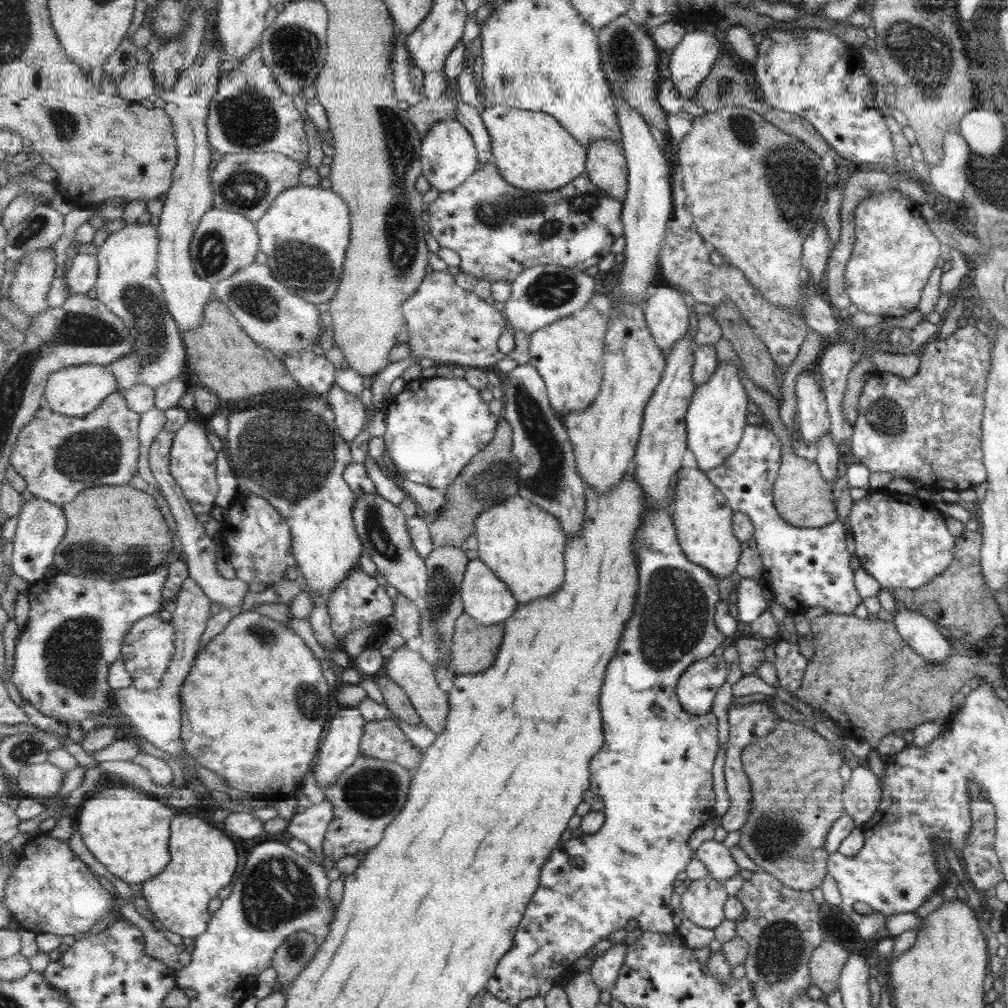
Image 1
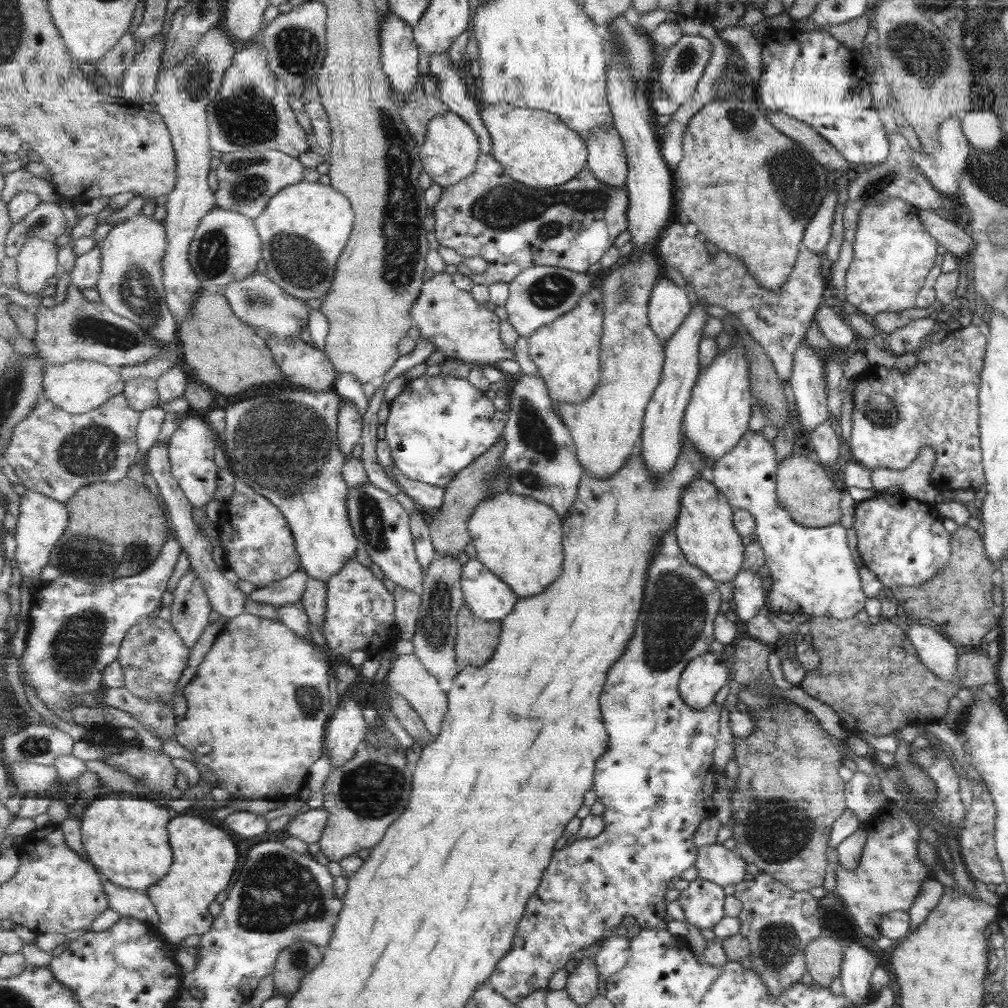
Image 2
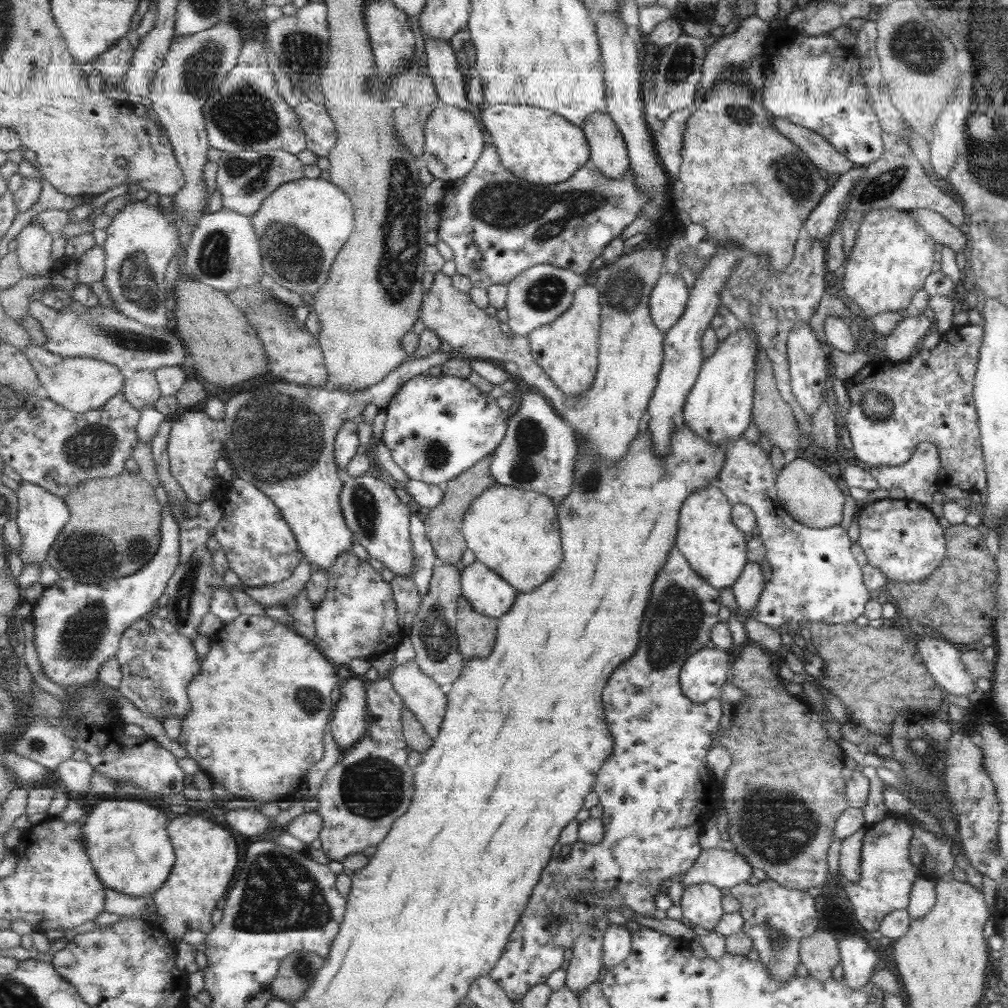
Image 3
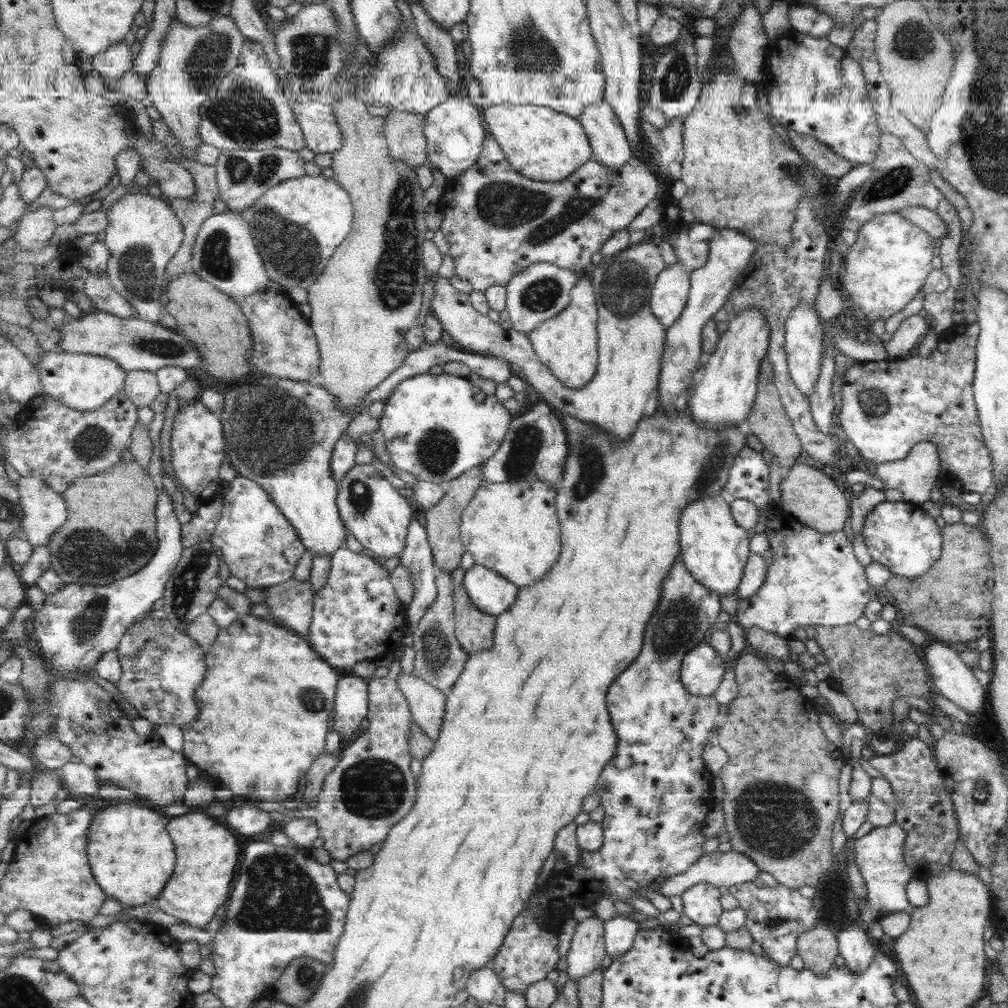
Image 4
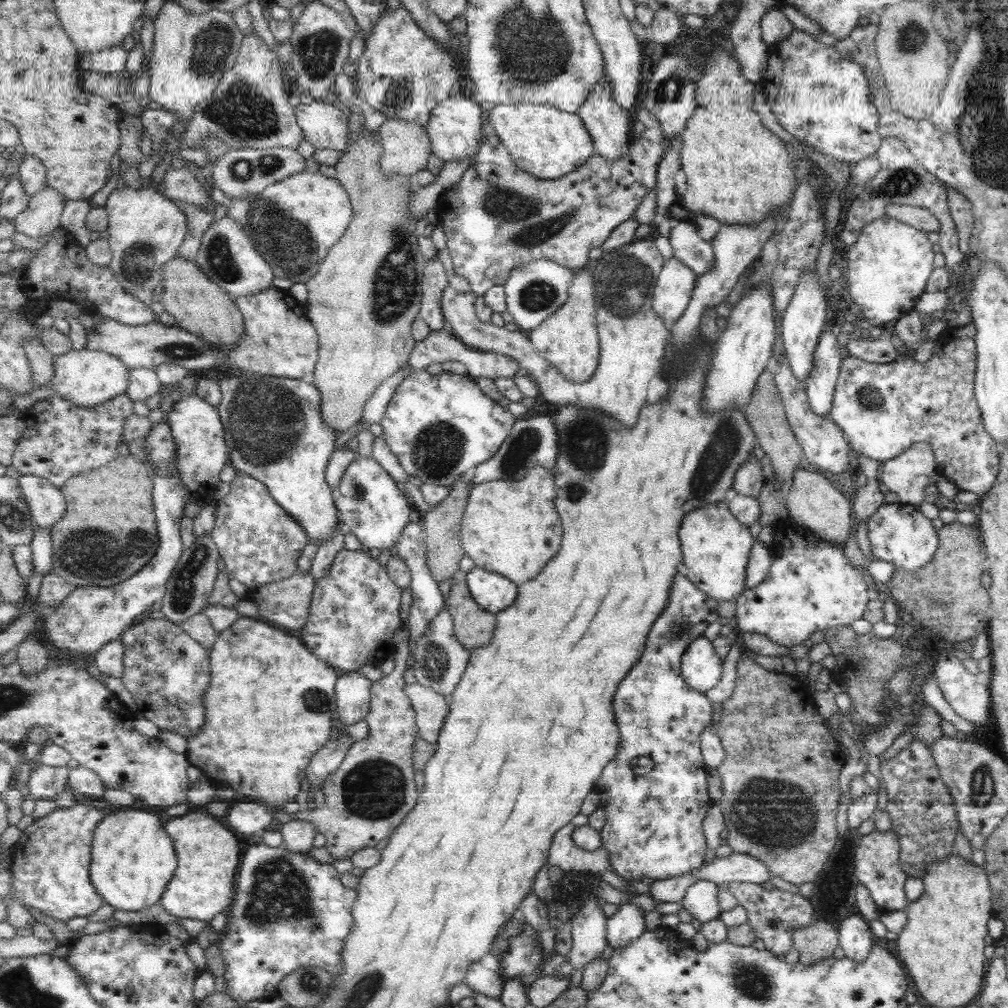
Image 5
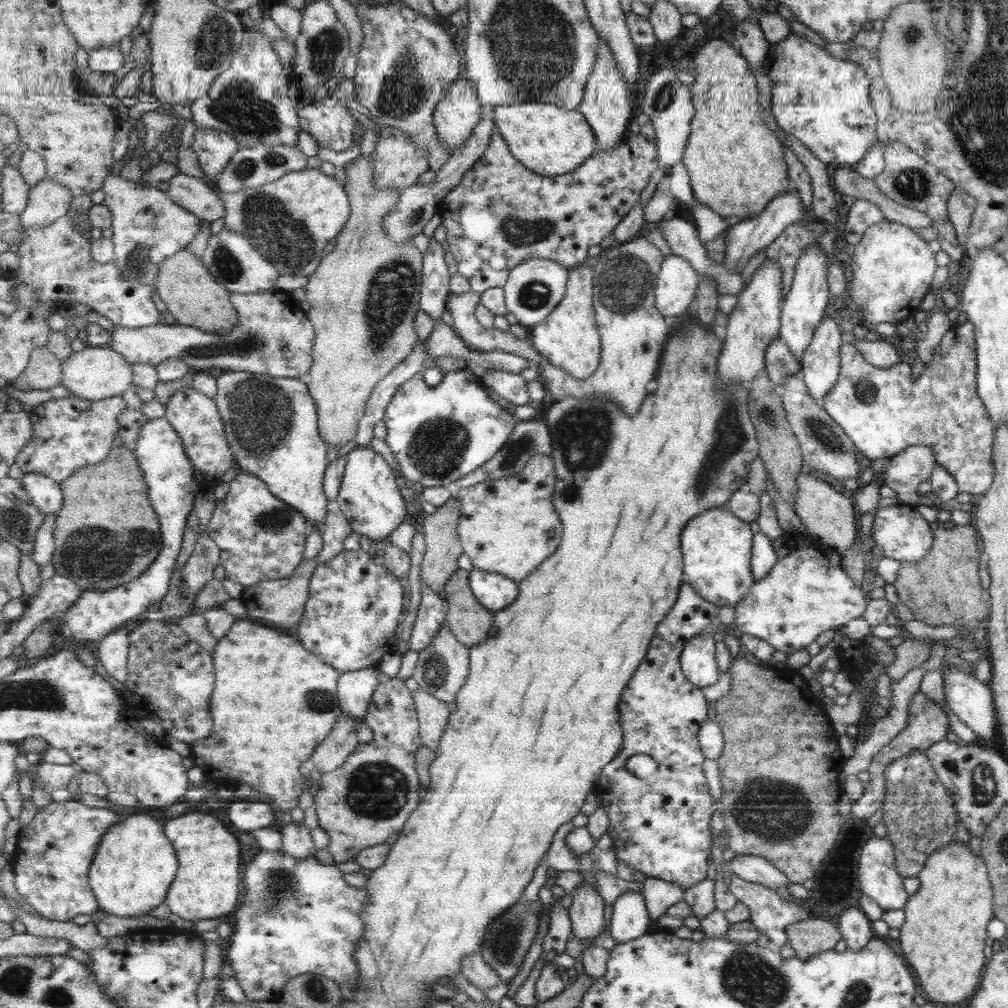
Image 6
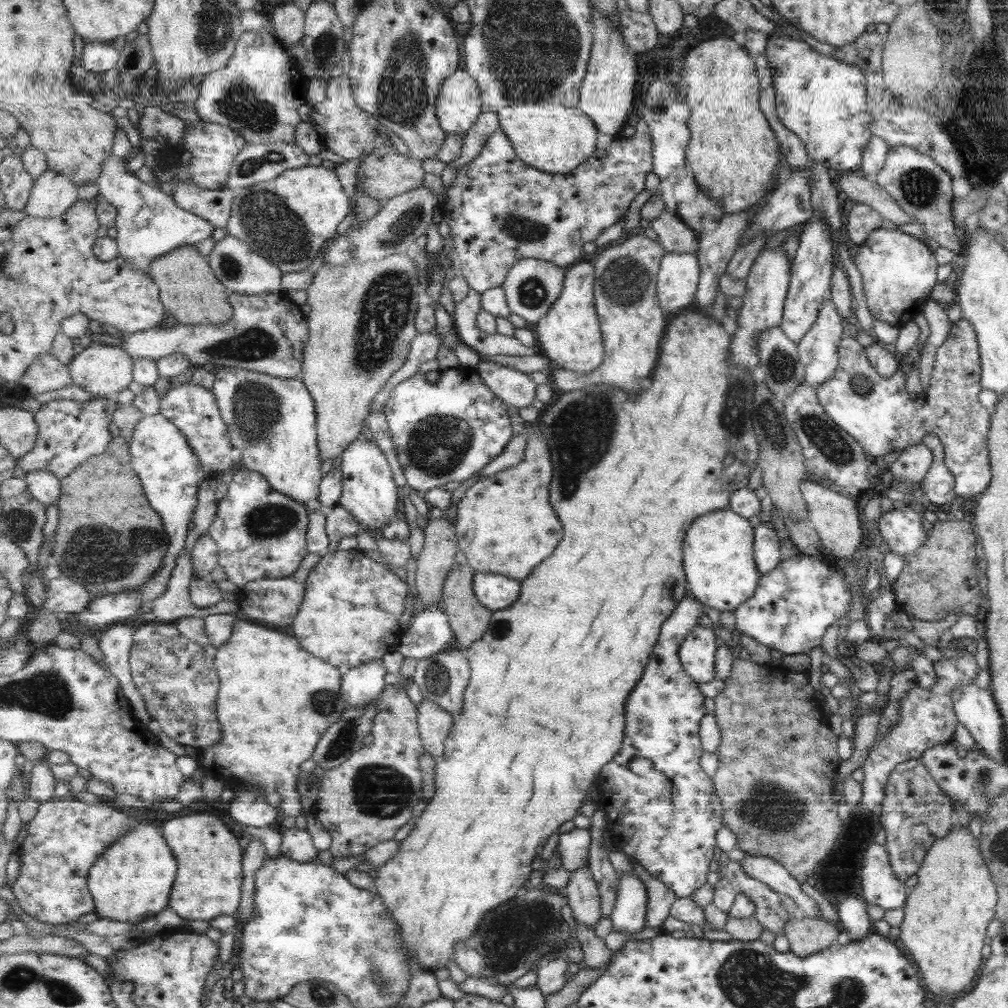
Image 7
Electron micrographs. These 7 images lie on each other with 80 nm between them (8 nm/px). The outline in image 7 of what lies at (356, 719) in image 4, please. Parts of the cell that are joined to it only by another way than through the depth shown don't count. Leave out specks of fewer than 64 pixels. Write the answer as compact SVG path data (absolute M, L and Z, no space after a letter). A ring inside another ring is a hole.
M381 658L349 669L342 675L342 696L349 706L363 706L376 700L387 686L387 668Z

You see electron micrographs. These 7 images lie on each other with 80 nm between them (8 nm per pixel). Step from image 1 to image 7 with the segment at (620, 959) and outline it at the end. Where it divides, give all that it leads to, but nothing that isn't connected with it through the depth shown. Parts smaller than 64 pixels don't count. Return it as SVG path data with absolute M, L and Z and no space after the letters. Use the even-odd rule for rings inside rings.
M619 875L617 888L616 903L609 916L613 929L623 934L641 932L648 924L648 886L644 883L644 879L638 878L637 875Z

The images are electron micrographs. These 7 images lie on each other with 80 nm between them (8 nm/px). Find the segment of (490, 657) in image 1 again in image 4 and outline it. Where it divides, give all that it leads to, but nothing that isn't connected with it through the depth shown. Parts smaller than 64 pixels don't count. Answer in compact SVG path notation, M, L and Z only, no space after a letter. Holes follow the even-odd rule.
M461 584L454 590L456 635L469 652L491 650L495 644L497 617L479 610Z

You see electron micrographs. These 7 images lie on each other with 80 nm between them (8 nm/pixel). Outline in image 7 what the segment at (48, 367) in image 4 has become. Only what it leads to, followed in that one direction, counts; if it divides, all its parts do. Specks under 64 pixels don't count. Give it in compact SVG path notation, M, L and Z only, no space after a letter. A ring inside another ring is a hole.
M99 341L91 343L83 351L76 354L69 367L73 384L92 394L117 401L119 393L129 388L129 384L134 381L134 365L134 358L127 350L123 350L122 346L110 346Z

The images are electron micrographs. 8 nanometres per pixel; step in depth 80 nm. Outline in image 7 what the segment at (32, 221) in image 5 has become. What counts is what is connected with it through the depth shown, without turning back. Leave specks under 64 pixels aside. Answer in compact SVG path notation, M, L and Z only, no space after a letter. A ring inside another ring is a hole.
M49 168L36 179L26 213L53 218L65 214L79 200L79 186L67 174Z

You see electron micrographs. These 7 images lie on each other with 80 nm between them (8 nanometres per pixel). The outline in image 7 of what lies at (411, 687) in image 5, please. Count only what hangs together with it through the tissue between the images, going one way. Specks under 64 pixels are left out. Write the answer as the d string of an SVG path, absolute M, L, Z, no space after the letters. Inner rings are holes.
M422 699L418 706L420 735L427 754L431 754L436 761L445 756L445 740L450 735L454 725L454 717L444 711L439 705L429 699Z

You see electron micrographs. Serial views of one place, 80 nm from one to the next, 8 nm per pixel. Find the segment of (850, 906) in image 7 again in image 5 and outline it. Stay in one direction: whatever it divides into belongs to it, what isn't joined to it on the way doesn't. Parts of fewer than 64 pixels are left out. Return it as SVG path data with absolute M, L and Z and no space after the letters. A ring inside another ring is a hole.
M848 914L835 926L838 944L844 956L857 963L865 961L871 948L871 938L874 936L867 922L859 914Z

